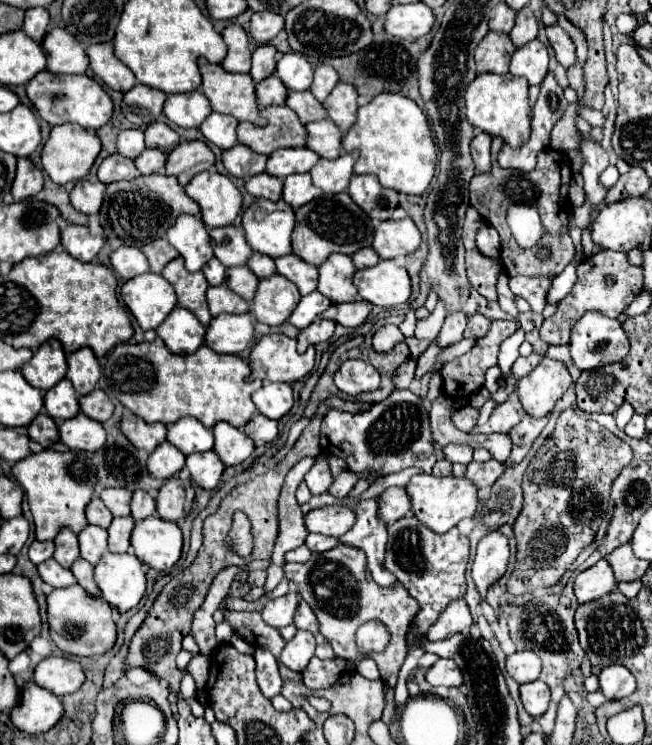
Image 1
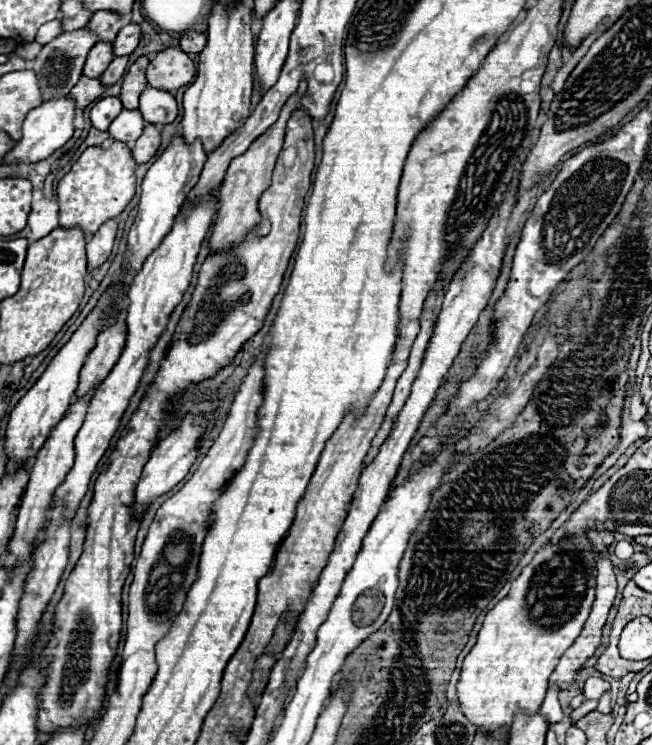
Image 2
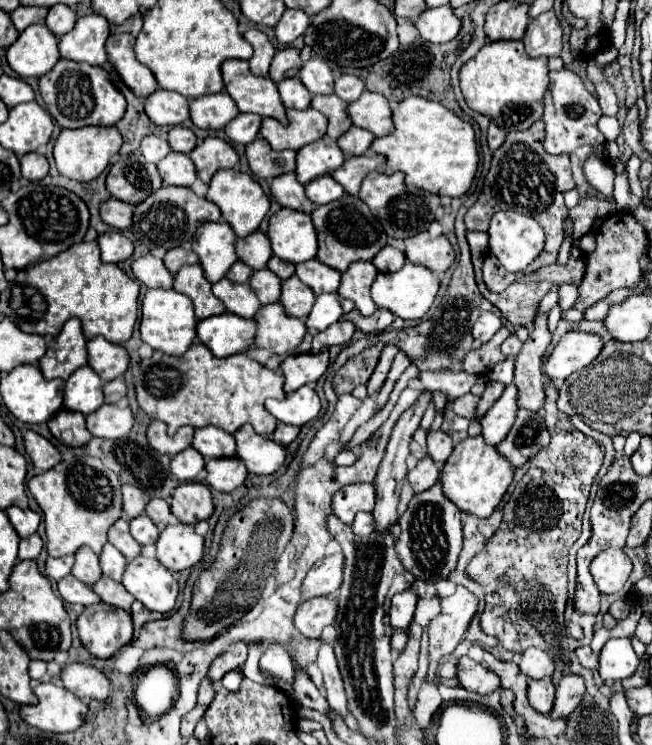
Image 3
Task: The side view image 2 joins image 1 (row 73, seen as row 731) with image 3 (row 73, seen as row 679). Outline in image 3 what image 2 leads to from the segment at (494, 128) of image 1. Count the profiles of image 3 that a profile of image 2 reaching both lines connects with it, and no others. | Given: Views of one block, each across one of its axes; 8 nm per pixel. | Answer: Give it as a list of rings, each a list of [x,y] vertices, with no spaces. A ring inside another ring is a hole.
[[[522,40],[488,42],[460,68],[460,90],[468,106],[492,118],[504,132],[526,130],[542,118],[544,94],[550,86],[548,58],[530,58]]]

